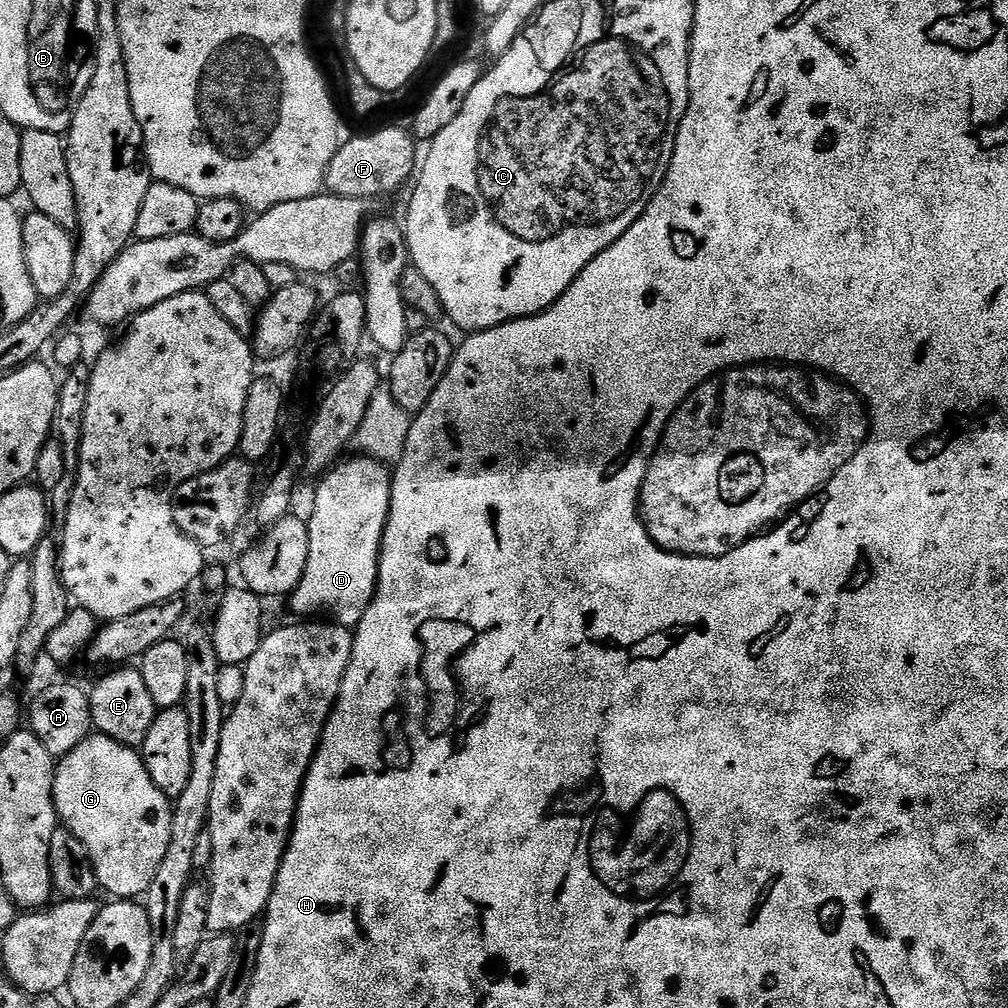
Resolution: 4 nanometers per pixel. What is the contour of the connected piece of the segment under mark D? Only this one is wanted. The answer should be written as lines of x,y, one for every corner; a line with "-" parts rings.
367,454
353,455
353,460
341,459
331,470
324,473
320,484
316,488
316,497
312,500
312,517
307,517
306,523
310,534
310,554
306,562
306,570
302,582
296,587
296,591
291,593
292,608
297,612
297,617
312,618
315,612
321,612
321,617
327,618
331,623
340,624
343,628
352,630
360,623
364,612
372,604
372,599
376,596
376,579
380,569
380,543
384,537
384,527
388,521
388,511
390,510
390,498
392,497
392,472
389,465
383,464
380,460
375,460
373,456

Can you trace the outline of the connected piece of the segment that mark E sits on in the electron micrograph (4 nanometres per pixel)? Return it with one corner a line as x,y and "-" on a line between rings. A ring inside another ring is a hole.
120,666
112,671
116,672
102,677
90,688
88,701
92,707
93,729
99,735
109,736
114,742
139,749
156,717
156,703
154,698
150,698
150,690
146,690
146,682
142,682
139,667

